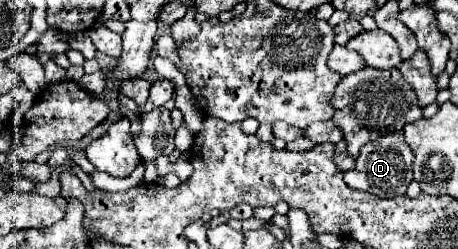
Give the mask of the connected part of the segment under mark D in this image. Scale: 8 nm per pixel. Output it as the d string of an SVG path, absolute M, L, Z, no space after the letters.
M395 132L395 134L381 136L365 144L365 148L361 148L361 154L355 160L355 168L347 170L343 176L345 176L345 182L355 190L371 192L381 198L389 198L389 196L405 194L409 182L413 180L411 162L413 162L413 152L403 140L403 132Z

